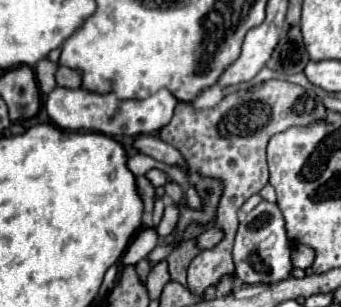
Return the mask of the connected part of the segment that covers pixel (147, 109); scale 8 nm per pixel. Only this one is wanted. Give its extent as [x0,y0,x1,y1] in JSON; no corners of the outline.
[44,88,178,136]

